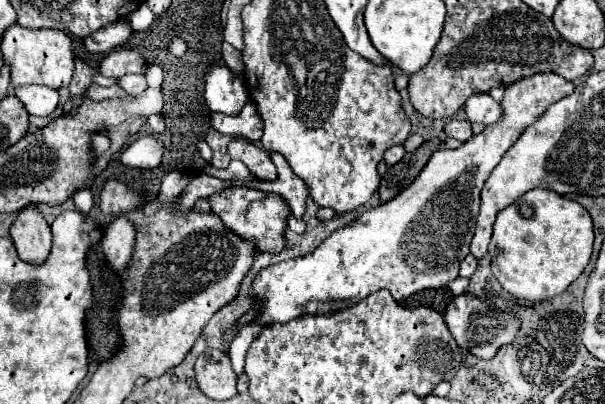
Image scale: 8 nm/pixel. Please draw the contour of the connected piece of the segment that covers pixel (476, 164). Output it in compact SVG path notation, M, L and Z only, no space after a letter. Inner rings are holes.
M536 73L532 77L524 77L516 81L514 85L508 85L500 101L502 105L500 123L488 125L482 133L472 135L458 149L440 147L438 151L434 151L430 161L426 163L426 167L420 171L420 175L410 187L406 187L392 201L364 211L348 227L334 231L310 255L296 257L286 263L278 263L274 267L260 271L252 285L254 299L262 303L262 313L258 317L258 323L262 325L288 323L310 311L340 311L344 307L356 305L358 301L362 301L364 297L368 297L378 289L388 289L392 297L400 301L422 289L438 289L444 287L448 281L456 279L460 261L470 253L468 247L472 241L476 215L480 207L480 191L490 171L498 165L506 149L512 143L516 143L516 139L522 135L526 127L530 127L538 117L542 117L552 103L570 95L572 91L574 85L556 73Z

